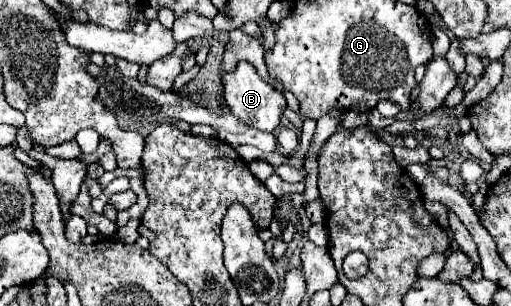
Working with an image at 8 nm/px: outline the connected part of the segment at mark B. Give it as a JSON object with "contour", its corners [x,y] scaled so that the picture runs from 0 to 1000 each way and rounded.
{"contour":[[[466,199],[458,232],[438,232],[434,239],[434,271],[438,271],[438,324],[450,363],[477,402],[509,422],[509,428],[536,428],[548,408],[552,363],[560,350],[560,324],[552,304],[544,304],[528,271],[521,271],[501,219],[481,199]]]}

